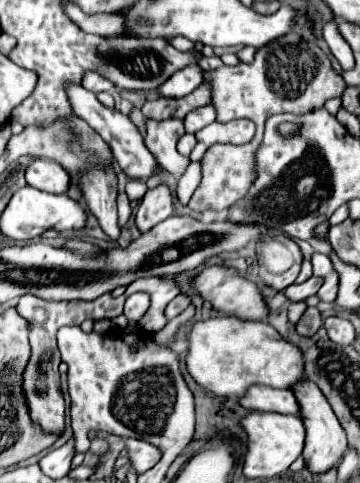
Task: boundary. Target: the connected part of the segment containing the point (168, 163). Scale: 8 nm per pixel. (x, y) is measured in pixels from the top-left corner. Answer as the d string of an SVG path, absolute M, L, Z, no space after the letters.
M146 119L144 143L148 145L148 151L166 171L170 171L176 177L180 177L190 163L188 157L182 157L176 151L176 142L185 133L182 119L166 119L166 121Z

